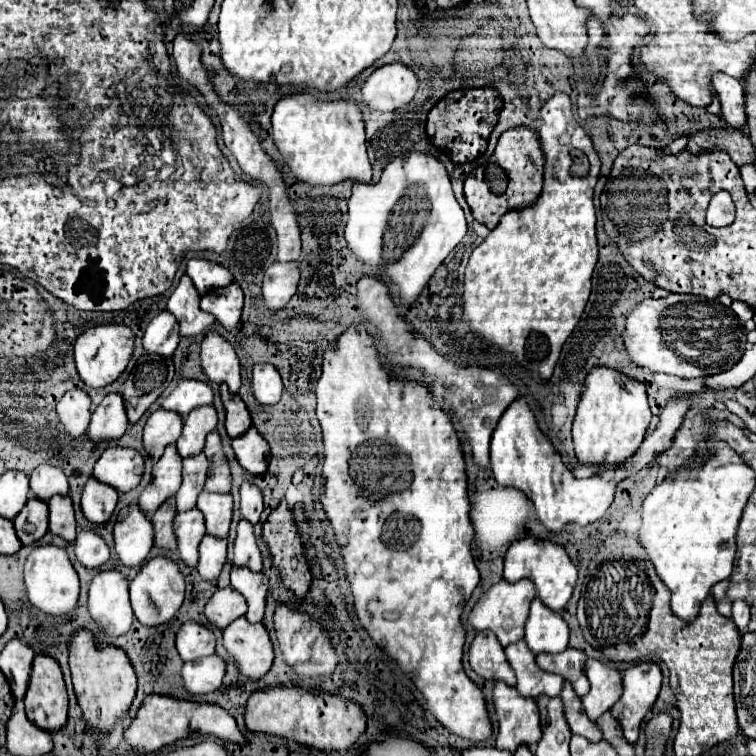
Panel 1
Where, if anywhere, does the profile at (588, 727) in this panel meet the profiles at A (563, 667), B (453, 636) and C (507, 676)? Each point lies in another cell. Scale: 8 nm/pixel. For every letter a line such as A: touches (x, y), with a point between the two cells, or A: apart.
A: touches (573, 688)
B: apart
C: apart

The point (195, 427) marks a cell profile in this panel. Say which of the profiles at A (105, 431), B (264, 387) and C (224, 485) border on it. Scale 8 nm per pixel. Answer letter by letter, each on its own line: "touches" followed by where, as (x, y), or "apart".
A: apart
B: apart
C: touches (205, 439)

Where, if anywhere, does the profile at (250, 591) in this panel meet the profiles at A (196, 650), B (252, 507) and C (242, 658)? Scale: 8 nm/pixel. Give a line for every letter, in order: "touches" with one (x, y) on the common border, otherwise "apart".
A: apart
B: apart
C: touches (252, 622)

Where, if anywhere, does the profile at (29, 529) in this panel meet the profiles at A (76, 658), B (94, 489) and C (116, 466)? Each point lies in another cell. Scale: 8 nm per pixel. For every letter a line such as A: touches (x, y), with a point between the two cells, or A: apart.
A: apart
B: apart
C: apart

